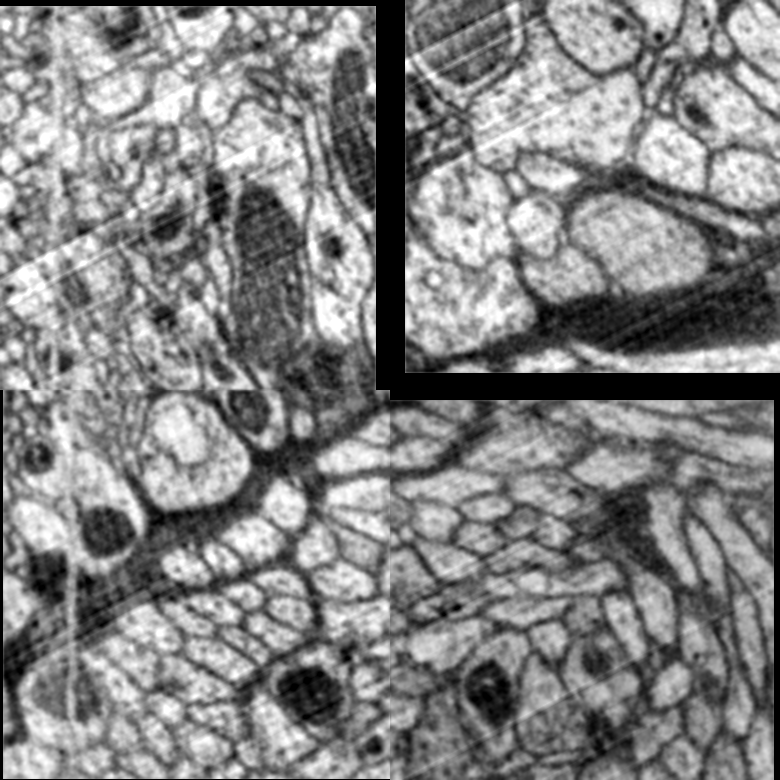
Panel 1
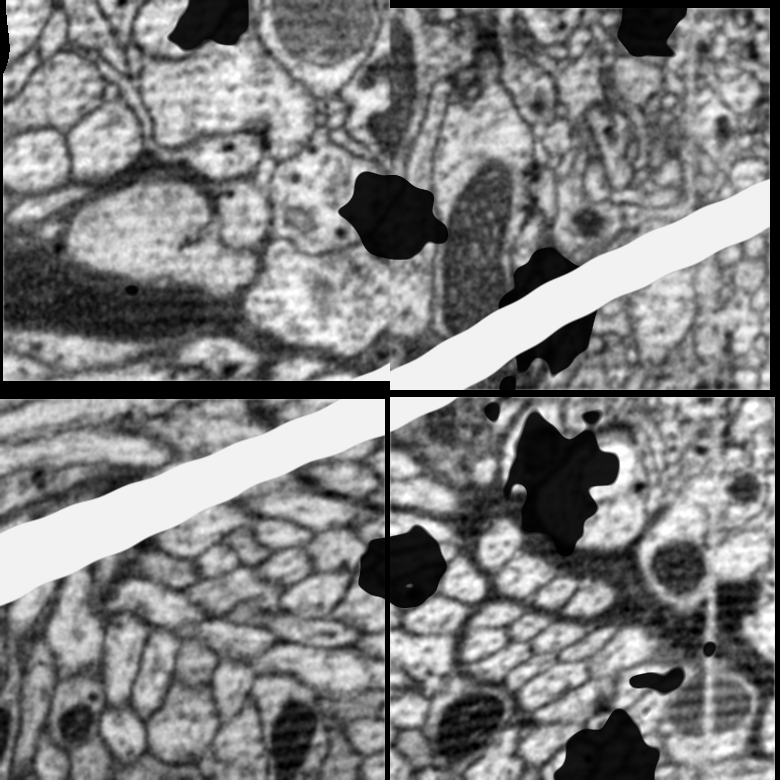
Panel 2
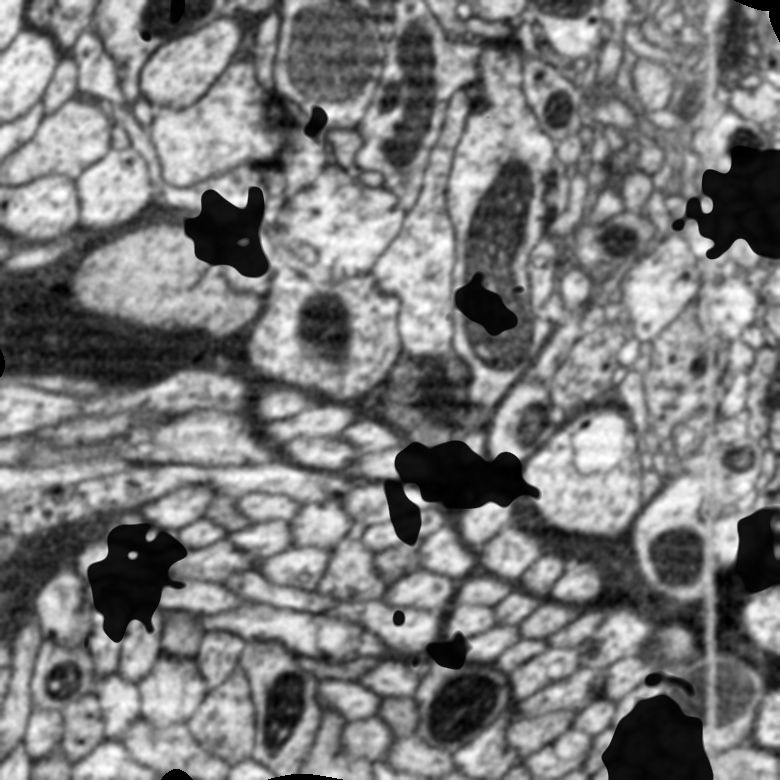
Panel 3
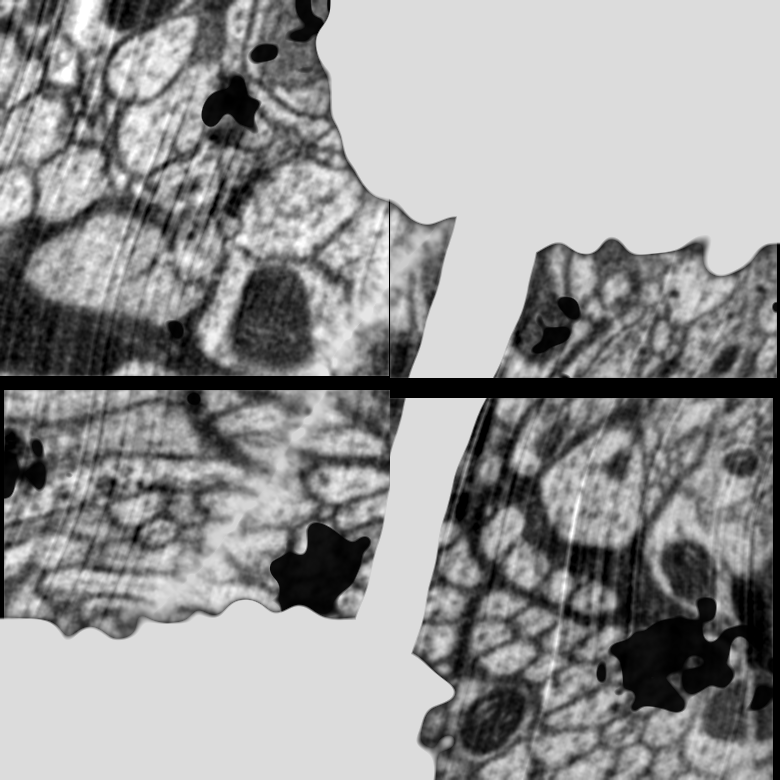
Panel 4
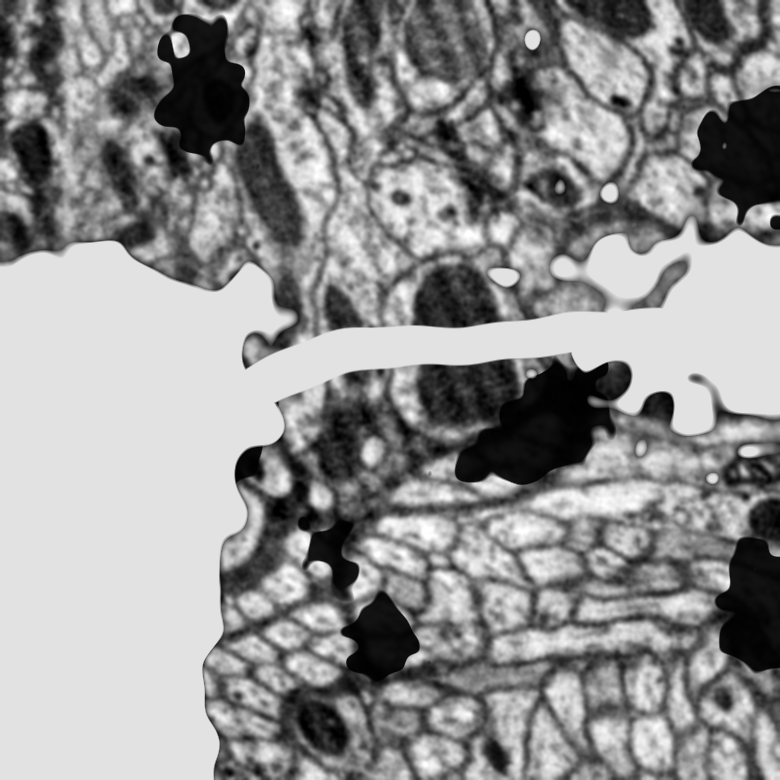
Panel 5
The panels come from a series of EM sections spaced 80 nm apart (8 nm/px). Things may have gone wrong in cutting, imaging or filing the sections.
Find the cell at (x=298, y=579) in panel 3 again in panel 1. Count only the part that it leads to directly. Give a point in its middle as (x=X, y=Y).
(x=450, y=565)

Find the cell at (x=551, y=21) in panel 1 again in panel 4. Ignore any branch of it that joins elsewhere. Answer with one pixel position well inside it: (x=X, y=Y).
(x=147, y=63)

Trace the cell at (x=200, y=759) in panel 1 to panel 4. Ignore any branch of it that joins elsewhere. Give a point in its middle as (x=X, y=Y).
(x=594, y=768)

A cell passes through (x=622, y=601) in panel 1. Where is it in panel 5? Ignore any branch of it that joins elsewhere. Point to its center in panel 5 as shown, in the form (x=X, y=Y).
(x=645, y=688)

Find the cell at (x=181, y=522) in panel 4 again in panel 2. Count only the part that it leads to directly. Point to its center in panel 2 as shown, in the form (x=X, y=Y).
(x=243, y=541)

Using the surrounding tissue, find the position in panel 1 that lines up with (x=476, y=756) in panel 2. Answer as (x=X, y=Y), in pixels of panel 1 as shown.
(x=307, y=732)

